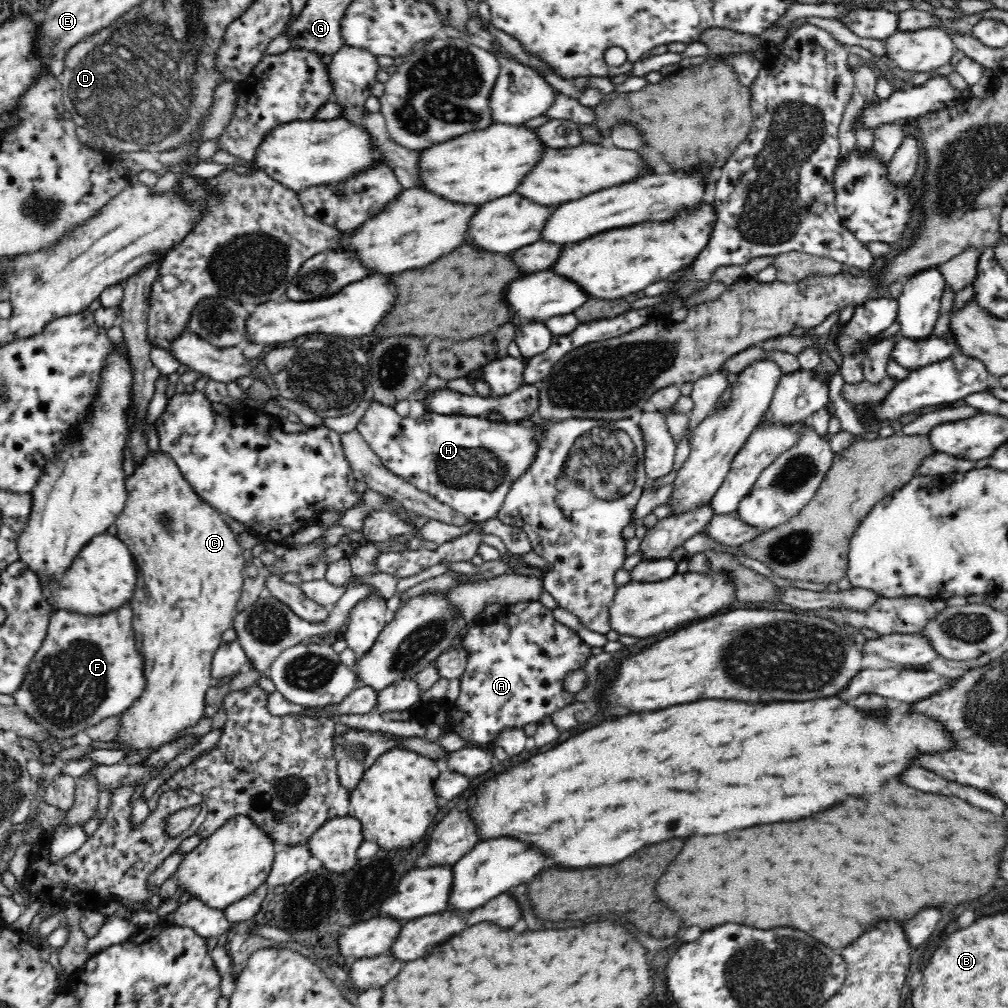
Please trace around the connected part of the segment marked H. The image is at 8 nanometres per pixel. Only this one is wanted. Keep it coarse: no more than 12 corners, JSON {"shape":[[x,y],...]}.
{"shape":[[370,399],[356,430],[388,470],[473,523],[534,462],[529,420]]}

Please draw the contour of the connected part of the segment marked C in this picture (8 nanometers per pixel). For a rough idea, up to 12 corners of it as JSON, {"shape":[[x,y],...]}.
{"shape":[[149,450],[116,520],[146,689],[131,752],[204,718],[248,553]]}

